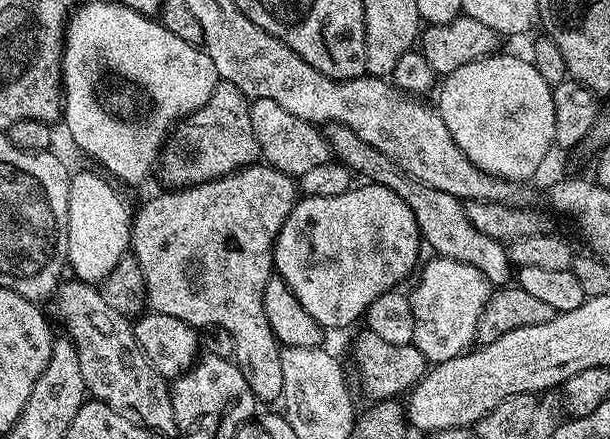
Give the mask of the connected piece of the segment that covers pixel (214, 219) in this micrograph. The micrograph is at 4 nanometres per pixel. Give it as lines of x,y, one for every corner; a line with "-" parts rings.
248,165
242,169
232,170
230,173
224,174
222,177
212,178
209,183
200,183
182,189
167,189
164,195
155,195
148,201
147,205
140,209
133,219
133,251
139,254
141,262
147,266
151,275
149,275
149,289
151,299
155,301
154,310
161,315
169,317
177,317
181,321
185,321
189,326
196,329
216,329
224,327
232,331
239,342
242,358
247,358
245,362
246,370
249,372
251,387
254,389
256,396
260,400
263,399
279,399
283,395
283,390
289,387
289,372
285,366
285,351
281,346
279,338
275,336
275,330
271,328
269,312
269,288
271,283
271,271
277,267
277,244
279,236
283,234
283,227
287,224
287,218
291,216
291,210
295,207
297,200
301,195
301,187
292,176
286,172
270,165

